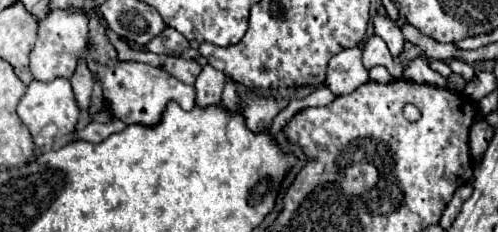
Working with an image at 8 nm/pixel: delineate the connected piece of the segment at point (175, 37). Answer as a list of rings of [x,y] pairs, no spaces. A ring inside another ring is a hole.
[[[167,26],[163,30],[161,36],[153,38],[153,42],[147,44],[149,52],[157,52],[157,54],[171,54],[171,56],[179,56],[181,52],[185,52],[189,48],[189,40],[183,38],[183,34],[179,34],[175,28]]]

